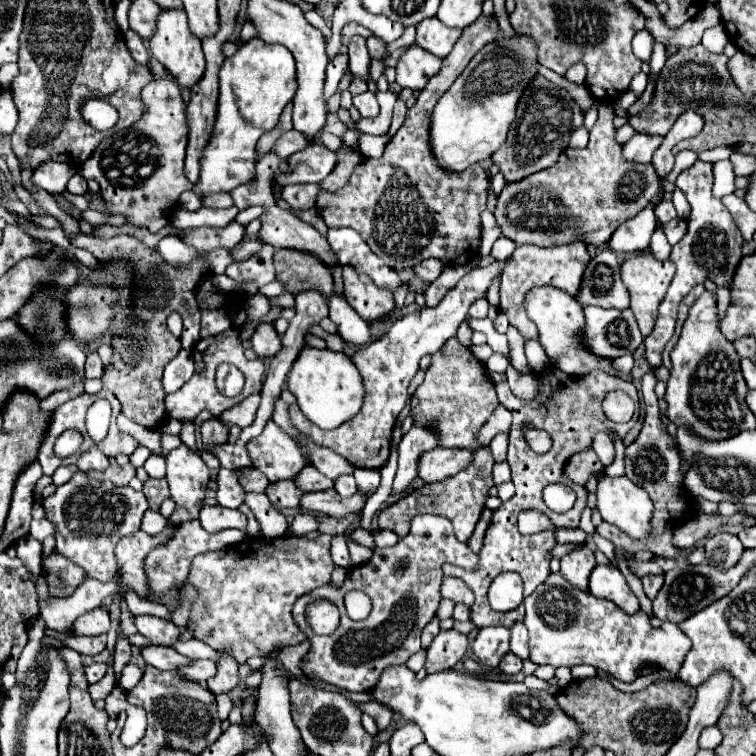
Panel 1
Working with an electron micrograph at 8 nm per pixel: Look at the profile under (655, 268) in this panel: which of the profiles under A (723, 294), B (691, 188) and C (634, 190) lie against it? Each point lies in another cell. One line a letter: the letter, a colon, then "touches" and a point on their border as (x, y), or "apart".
A: apart
B: touches (663, 297)
C: apart

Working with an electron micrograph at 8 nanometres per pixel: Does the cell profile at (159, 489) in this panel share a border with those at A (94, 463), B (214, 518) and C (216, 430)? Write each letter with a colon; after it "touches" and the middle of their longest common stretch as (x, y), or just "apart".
A: apart
B: apart
C: apart

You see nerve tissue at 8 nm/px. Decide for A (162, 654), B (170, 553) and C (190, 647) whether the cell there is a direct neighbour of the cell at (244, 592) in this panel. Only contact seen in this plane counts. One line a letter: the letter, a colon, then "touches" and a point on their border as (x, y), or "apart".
A: apart
B: touches (189, 569)
C: touches (207, 644)

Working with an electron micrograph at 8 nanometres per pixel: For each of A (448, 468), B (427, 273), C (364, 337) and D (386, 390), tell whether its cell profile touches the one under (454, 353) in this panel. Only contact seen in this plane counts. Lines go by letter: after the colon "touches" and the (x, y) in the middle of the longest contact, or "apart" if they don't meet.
A: touches (458, 448)
B: apart
C: apart
D: touches (443, 344)

